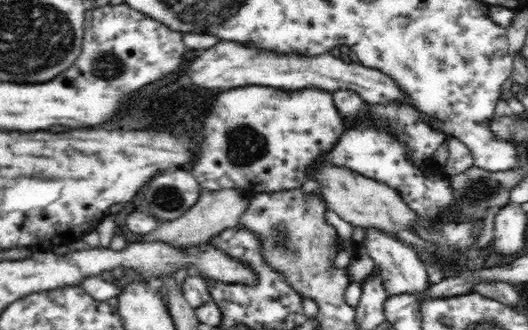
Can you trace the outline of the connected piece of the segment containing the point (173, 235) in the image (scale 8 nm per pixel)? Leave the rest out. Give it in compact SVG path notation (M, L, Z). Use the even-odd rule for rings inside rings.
M243 189L202 190L198 202L188 212L184 212L180 218L174 218L174 220L160 221L152 232L140 235L139 241L166 242L186 251L192 250L194 245L208 243L214 236L218 236L220 232L238 226L239 218L249 204L250 198L244 196Z

